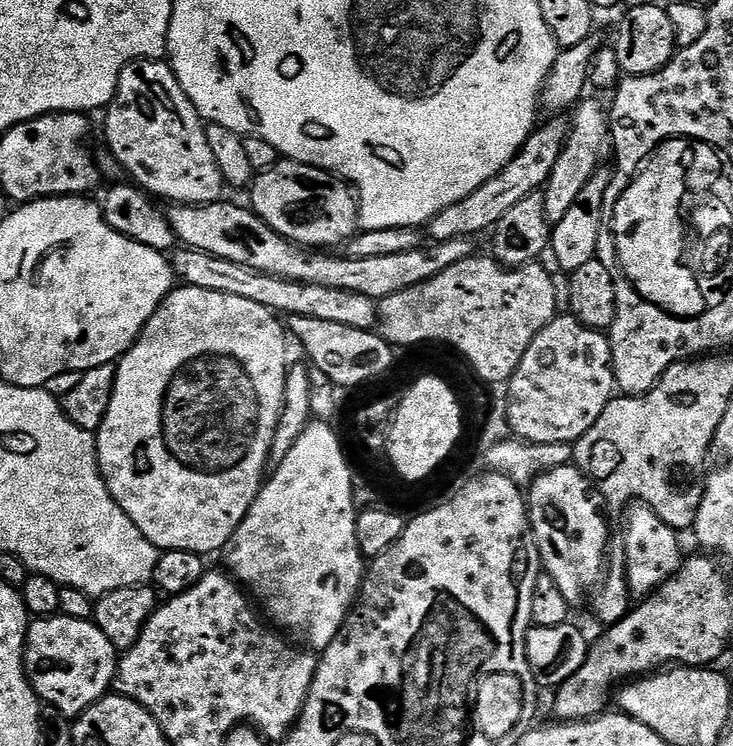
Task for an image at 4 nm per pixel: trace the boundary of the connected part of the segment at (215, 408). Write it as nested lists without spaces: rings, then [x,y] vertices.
[[[176,286],[160,303],[150,322],[146,322],[142,334],[132,343],[132,349],[120,357],[116,364],[116,381],[110,398],[110,410],[106,410],[102,426],[94,433],[96,457],[100,463],[100,473],[114,502],[122,506],[130,522],[134,522],[134,526],[138,526],[138,530],[146,534],[146,538],[155,548],[165,552],[190,550],[207,557],[208,552],[219,553],[231,542],[234,530],[238,530],[238,526],[246,518],[266,479],[270,442],[274,440],[274,430],[278,426],[286,390],[286,374],[290,367],[287,339],[289,340],[289,337],[286,335],[285,325],[278,319],[277,313],[271,312],[266,306],[258,306],[258,302],[250,302],[250,298],[218,294],[218,290]]]

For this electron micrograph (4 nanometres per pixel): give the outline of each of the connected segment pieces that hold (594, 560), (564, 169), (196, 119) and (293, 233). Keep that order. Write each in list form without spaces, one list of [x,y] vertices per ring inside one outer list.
[[[567,464],[540,473],[526,488],[528,523],[532,526],[532,536],[536,540],[536,549],[540,552],[543,571],[554,578],[558,590],[562,590],[572,606],[576,606],[583,598],[587,588],[595,589],[601,583],[606,568],[604,551],[608,548],[605,505],[599,495],[592,496],[594,484],[584,475],[581,469]]]
[[[581,99],[580,103],[575,105],[570,116],[570,127],[564,149],[562,154],[558,154],[558,162],[554,162],[554,170],[542,189],[549,225],[562,222],[562,218],[566,218],[574,198],[582,194],[582,186],[586,186],[586,182],[590,182],[596,169],[601,167],[600,155],[604,152],[604,144],[606,148],[610,140],[610,116],[605,105],[603,108],[598,101],[588,99]]]
[[[133,60],[127,64],[122,70],[116,96],[108,105],[106,115],[104,136],[108,139],[107,151],[112,153],[125,173],[132,175],[129,176],[131,183],[137,188],[144,189],[153,198],[168,200],[172,204],[214,204],[223,197],[220,195],[226,192],[226,185],[218,170],[218,162],[214,162],[210,142],[206,142],[205,121],[196,113],[190,98],[186,98],[178,78],[167,63]]]
[[[287,158],[277,159],[273,168],[267,168],[253,179],[250,185],[252,201],[250,207],[256,215],[262,217],[278,234],[282,234],[294,244],[307,246],[312,250],[332,250],[335,244],[343,245],[352,239],[358,231],[360,209],[353,189],[339,176],[323,172],[309,164]]]

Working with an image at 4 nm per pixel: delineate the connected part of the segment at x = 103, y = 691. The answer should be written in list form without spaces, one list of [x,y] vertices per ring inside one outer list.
[[[57,614],[33,619],[28,625],[28,637],[24,643],[24,673],[41,701],[53,704],[64,716],[81,716],[91,704],[96,704],[102,697],[109,695],[116,679],[117,663],[117,648],[92,620],[79,620]]]

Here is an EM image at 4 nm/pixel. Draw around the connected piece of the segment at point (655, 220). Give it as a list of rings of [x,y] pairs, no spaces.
[[[668,145],[659,155],[650,159],[650,164],[643,161],[612,209],[620,268],[636,281],[644,295],[656,300],[663,311],[671,309],[671,314],[684,315],[700,312],[700,292],[680,261],[684,230],[679,223],[676,206],[688,190],[681,165],[688,163],[690,172],[699,180],[717,167],[716,157],[706,148]]]

